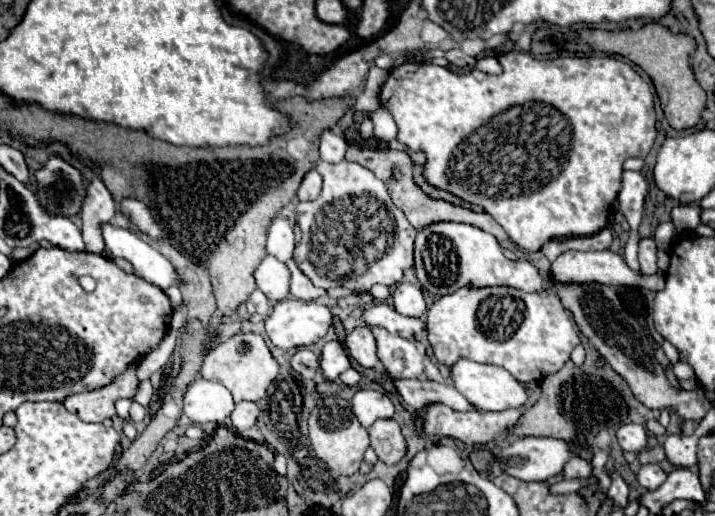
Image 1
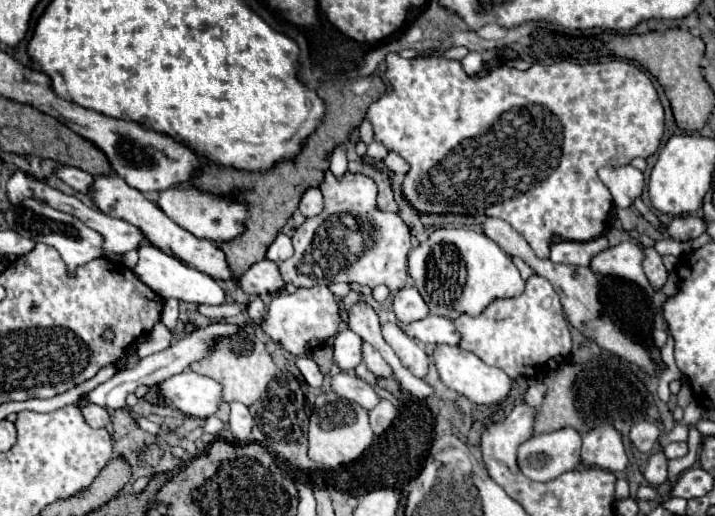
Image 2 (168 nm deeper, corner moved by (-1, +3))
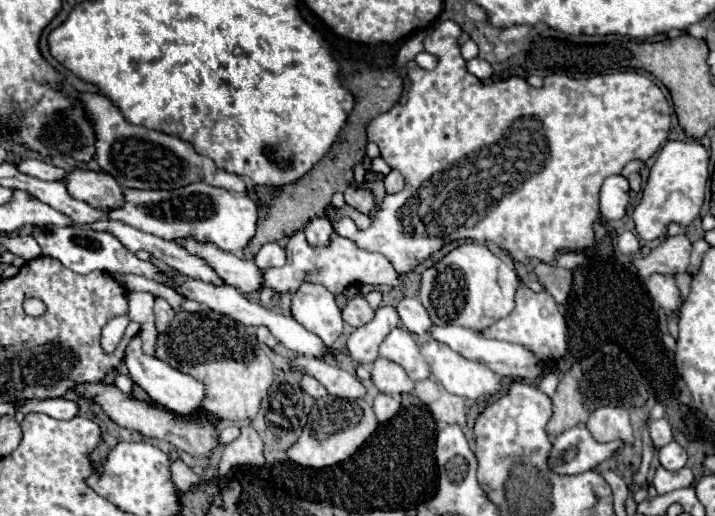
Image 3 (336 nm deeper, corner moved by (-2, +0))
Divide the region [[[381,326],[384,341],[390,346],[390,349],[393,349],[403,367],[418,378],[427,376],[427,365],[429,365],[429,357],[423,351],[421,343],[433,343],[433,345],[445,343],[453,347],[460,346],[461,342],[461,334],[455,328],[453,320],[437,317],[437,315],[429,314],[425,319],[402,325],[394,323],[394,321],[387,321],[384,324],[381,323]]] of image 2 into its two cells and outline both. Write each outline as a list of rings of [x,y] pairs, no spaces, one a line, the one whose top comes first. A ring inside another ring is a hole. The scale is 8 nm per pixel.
[[[429,314],[425,319],[401,326],[406,335],[420,343],[433,343],[433,345],[445,343],[450,347],[460,346],[461,334],[455,328],[453,320],[446,317]]]
[[[387,321],[384,324],[381,323],[381,326],[384,341],[390,346],[390,349],[393,349],[403,367],[415,377],[424,378],[427,376],[429,357],[423,351],[422,344],[406,335],[399,323]]]

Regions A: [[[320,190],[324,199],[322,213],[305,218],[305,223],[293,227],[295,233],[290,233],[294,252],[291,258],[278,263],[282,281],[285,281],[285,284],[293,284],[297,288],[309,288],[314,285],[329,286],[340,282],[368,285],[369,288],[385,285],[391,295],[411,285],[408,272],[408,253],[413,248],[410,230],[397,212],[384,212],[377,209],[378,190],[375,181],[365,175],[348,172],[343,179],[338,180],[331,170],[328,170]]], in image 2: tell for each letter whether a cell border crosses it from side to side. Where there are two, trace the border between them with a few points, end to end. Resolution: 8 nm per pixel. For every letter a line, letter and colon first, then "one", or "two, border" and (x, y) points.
A: one

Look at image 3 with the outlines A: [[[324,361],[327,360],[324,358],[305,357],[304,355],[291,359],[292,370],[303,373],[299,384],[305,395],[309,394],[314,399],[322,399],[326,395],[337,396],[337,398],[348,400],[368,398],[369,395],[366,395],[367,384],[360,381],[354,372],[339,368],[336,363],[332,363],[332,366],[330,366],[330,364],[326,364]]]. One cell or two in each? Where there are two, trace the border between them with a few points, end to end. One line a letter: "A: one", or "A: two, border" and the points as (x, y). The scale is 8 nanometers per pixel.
A: two, border (303, 373), (306, 372), (315, 378), (328, 394)

